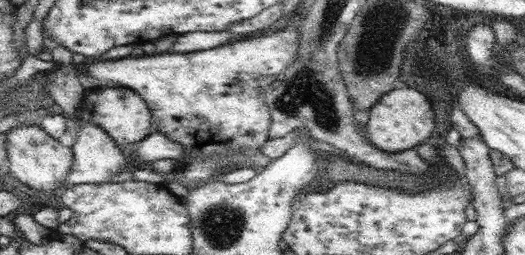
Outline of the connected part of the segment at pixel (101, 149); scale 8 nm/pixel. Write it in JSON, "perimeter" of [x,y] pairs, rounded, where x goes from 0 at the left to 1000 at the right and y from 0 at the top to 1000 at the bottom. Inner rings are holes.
{"perimeter":[[[160,482],[150,506],[143,553],[137,561],[139,639],[126,694],[126,733],[130,725],[171,722],[194,725],[210,718],[225,678],[232,678],[240,647],[240,624],[223,561],[183,482]]]}

